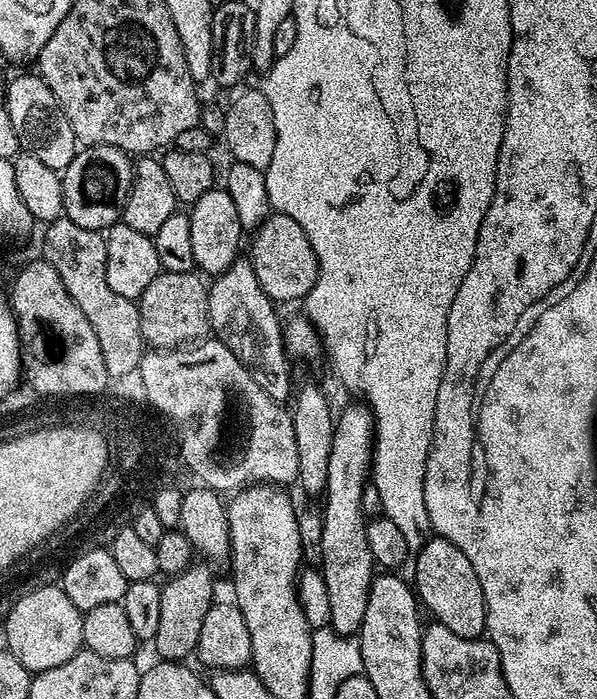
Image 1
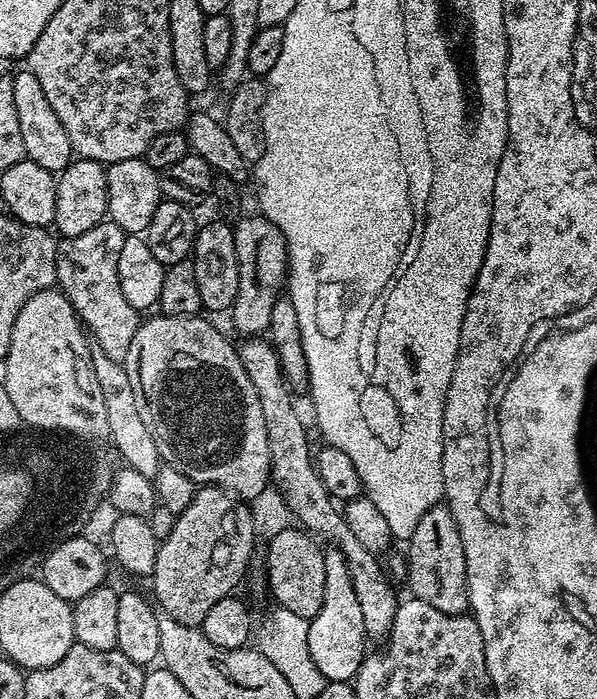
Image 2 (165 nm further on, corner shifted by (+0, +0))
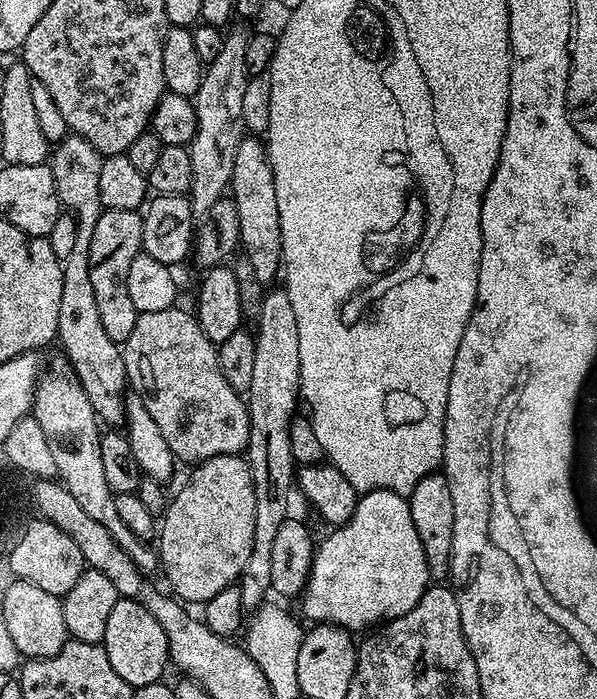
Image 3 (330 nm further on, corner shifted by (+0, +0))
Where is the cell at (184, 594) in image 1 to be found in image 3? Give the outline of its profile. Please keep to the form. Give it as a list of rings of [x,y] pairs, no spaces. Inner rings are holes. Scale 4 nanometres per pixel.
[[[243,455],[215,456],[199,461],[188,476],[188,481],[167,501],[158,528],[158,564],[164,568],[167,587],[175,599],[185,605],[203,606],[221,590],[233,587],[239,581],[246,561],[250,559],[250,546],[254,546],[254,482],[252,471]]]

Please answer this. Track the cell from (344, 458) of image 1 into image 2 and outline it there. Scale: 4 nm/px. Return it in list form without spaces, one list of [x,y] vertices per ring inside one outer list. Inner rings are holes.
[[[334,546],[329,547],[324,553],[326,584],[323,595],[322,608],[316,617],[309,620],[310,658],[314,658],[314,666],[322,670],[325,681],[347,680],[355,681],[356,671],[362,666],[366,655],[366,637],[362,626],[362,610],[358,603],[358,597],[354,595],[354,582],[350,582],[350,570],[346,566],[346,558]]]

